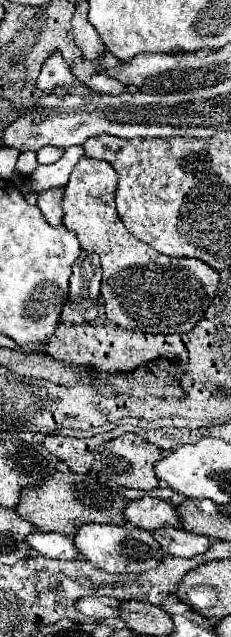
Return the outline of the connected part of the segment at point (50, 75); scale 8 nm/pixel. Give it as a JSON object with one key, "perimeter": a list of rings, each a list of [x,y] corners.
{"perimeter":[[[61,53],[57,55],[51,55],[39,77],[37,77],[37,83],[35,83],[35,89],[41,91],[41,93],[53,93],[55,87],[67,87],[69,89],[69,95],[101,95],[101,93],[95,93],[93,89],[89,89],[83,81],[77,81],[77,77],[73,77],[73,73],[69,71],[69,65],[61,59]]]}

